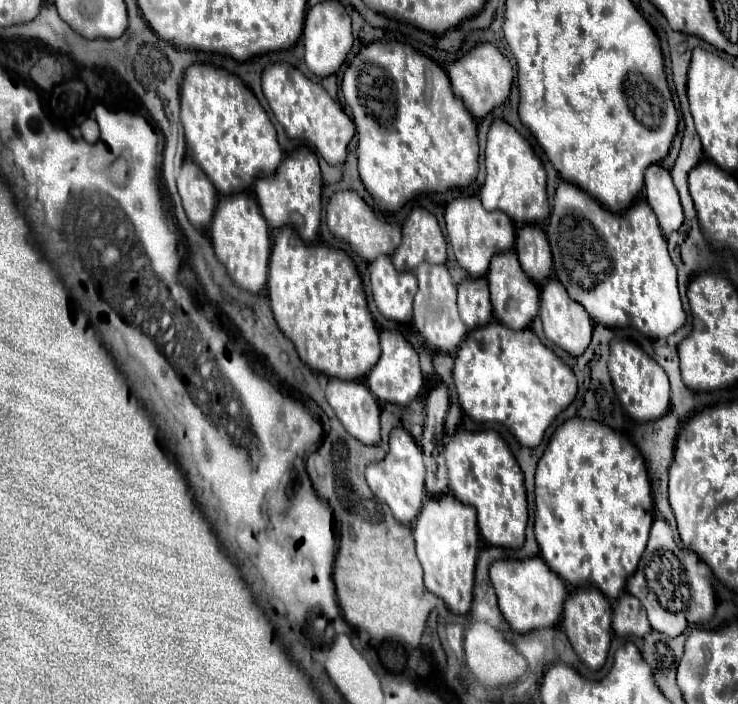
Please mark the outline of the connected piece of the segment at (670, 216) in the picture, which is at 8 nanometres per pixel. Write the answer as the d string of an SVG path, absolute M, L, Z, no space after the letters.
M653 164L645 174L645 196L649 206L653 208L659 226L665 236L679 230L683 224L683 208L679 202L679 194L673 186L669 170Z

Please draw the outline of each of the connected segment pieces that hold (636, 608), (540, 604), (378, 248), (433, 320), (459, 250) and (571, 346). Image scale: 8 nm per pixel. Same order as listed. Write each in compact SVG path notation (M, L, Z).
M629 592L621 594L613 608L613 632L617 636L637 636L643 638L651 630L645 608Z
M539 556L527 560L497 560L491 564L491 582L499 598L499 608L517 634L529 634L541 628L553 628L563 612L567 588L563 580L539 560Z
M347 190L337 192L327 204L327 226L333 236L347 242L357 256L361 256L367 262L373 262L377 256L391 256L397 246L401 244L401 228L399 224L389 224L373 214L373 210L361 200L359 194Z
M423 262L417 266L415 276L417 276L419 288L417 288L417 294L413 300L413 322L415 322L417 330L421 332L421 336L425 338L425 342L429 344L429 348L433 348L437 352L453 354L467 334L467 328L461 322L459 312L457 312L457 288L451 282L447 268L441 264Z
M461 196L451 200L445 208L445 226L455 260L471 278L483 278L485 272L489 272L489 260L497 252L507 252L515 244L515 230L509 216L503 212L485 212L477 196Z
M551 278L549 282L545 282L541 286L539 316L541 316L541 322L543 322L545 336L555 346L563 348L571 356L581 356L581 352L585 352L585 348L589 346L591 334L593 334L593 320L589 318L589 314L585 312L585 308L581 308L581 304L577 304L575 300L569 298L569 294L565 292L563 284L557 278Z

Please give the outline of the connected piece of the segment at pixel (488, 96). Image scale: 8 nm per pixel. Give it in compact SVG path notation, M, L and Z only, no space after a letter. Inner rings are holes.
M477 44L471 52L467 52L463 58L453 62L447 68L447 74L449 74L455 96L463 100L465 108L475 118L487 116L495 106L507 102L507 98L511 94L513 68L511 68L509 60L493 44Z

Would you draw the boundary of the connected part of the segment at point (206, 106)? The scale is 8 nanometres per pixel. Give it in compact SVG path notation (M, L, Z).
M191 64L185 70L185 80L181 86L181 124L185 130L189 158L201 166L201 170L209 176L217 192L225 196L249 192L257 176L273 176L273 172L277 172L283 160L283 152L277 144L275 126L271 124L267 112L259 106L253 92L237 76L229 74L223 68L209 64Z

